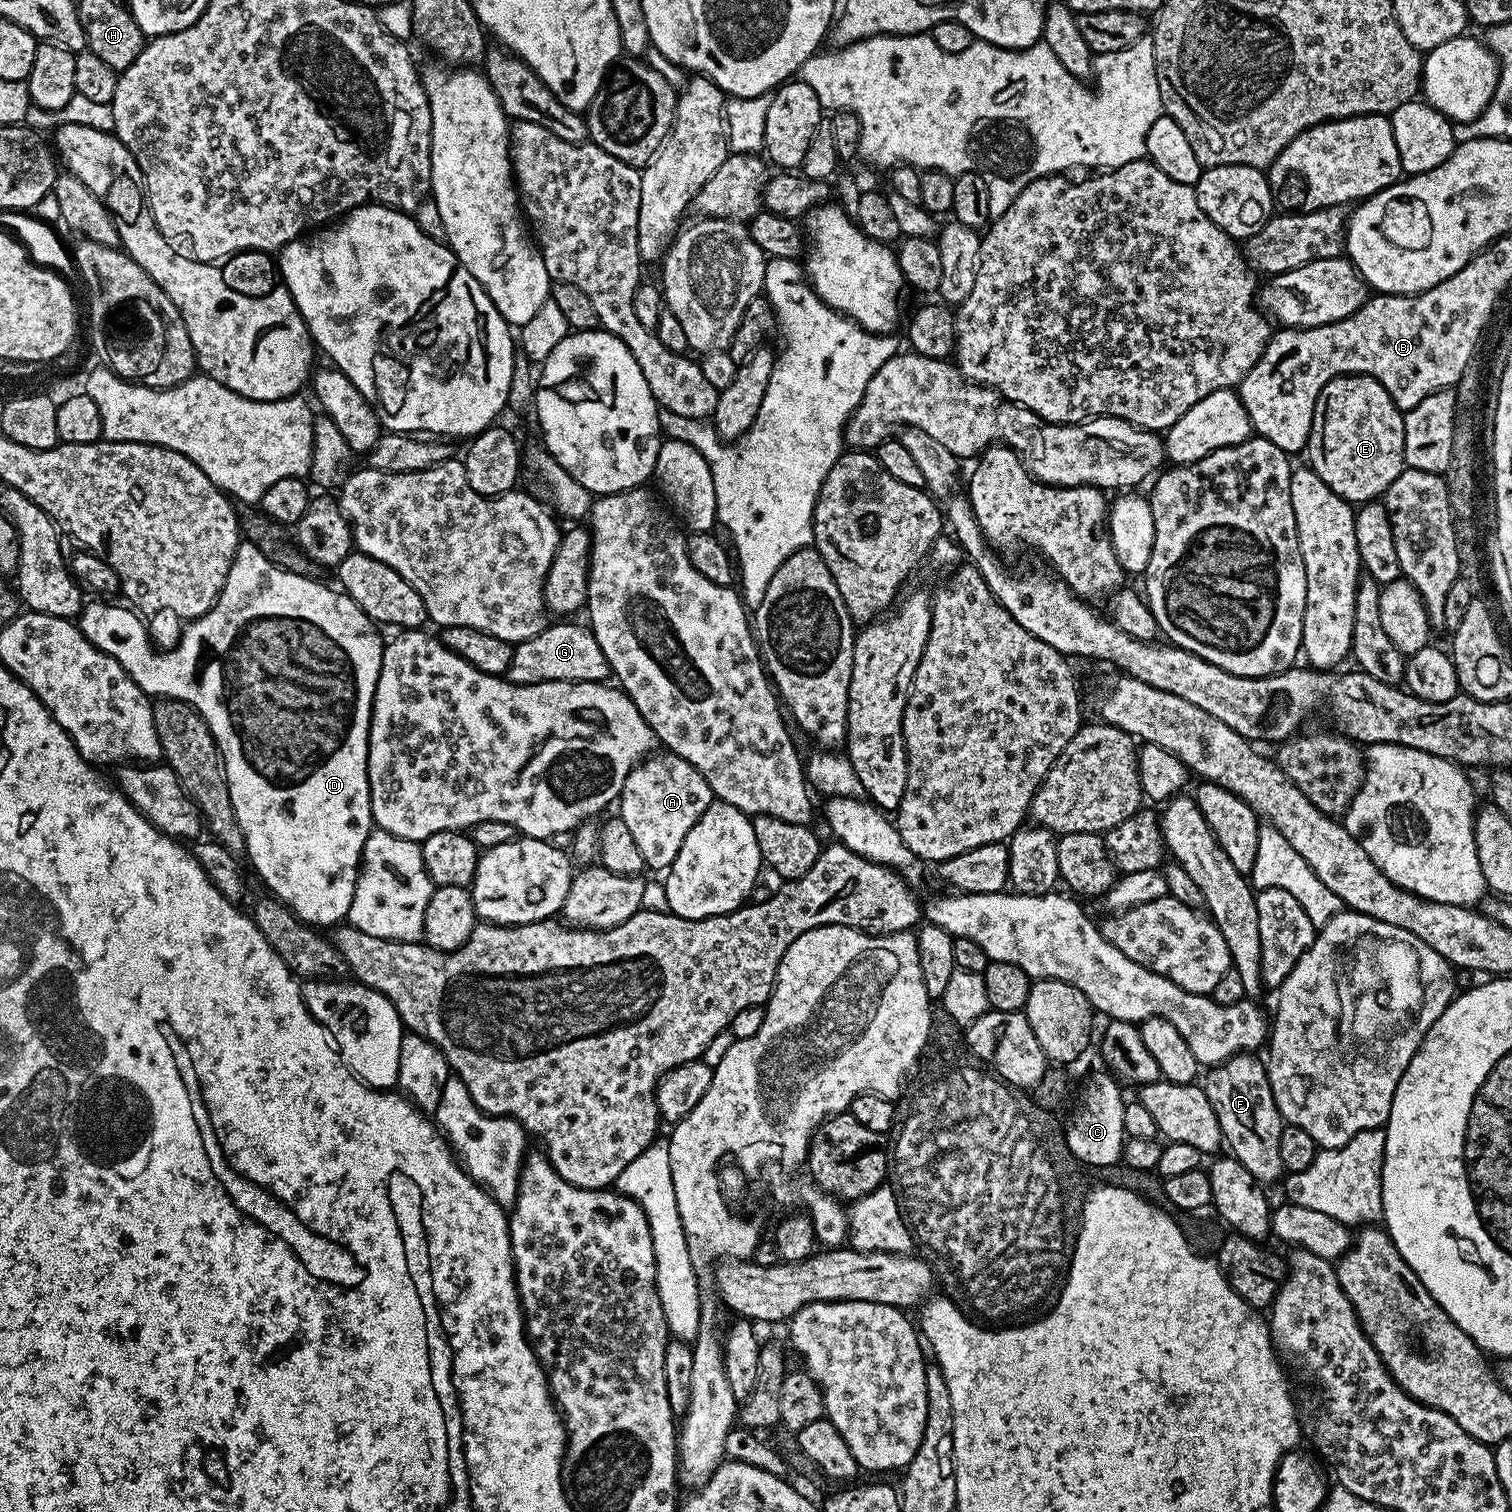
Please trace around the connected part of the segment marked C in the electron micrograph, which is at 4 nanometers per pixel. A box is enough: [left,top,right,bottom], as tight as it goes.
[1066,1075,1126,1168]

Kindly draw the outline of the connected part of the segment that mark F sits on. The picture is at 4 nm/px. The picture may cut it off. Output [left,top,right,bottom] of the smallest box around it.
[1202,1054,1285,1186]

